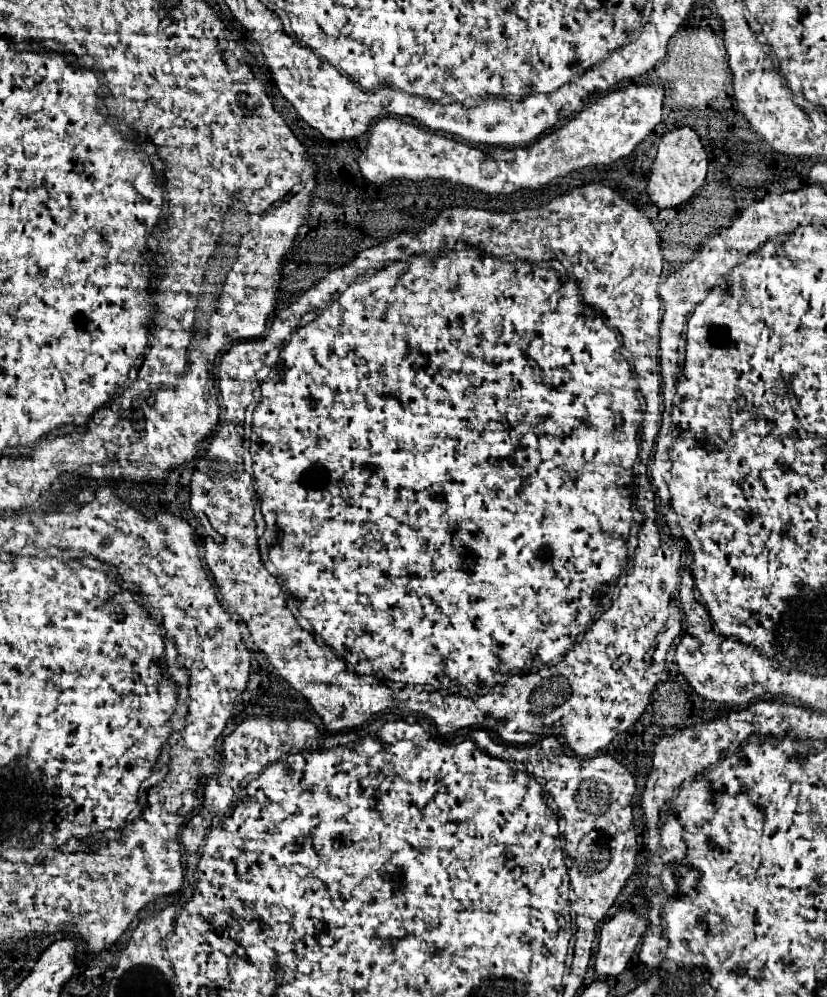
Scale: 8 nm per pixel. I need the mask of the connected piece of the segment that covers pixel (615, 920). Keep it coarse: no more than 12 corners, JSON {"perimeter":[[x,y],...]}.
{"perimeter":[[620,909],[600,931],[598,975],[626,969],[646,927]]}

